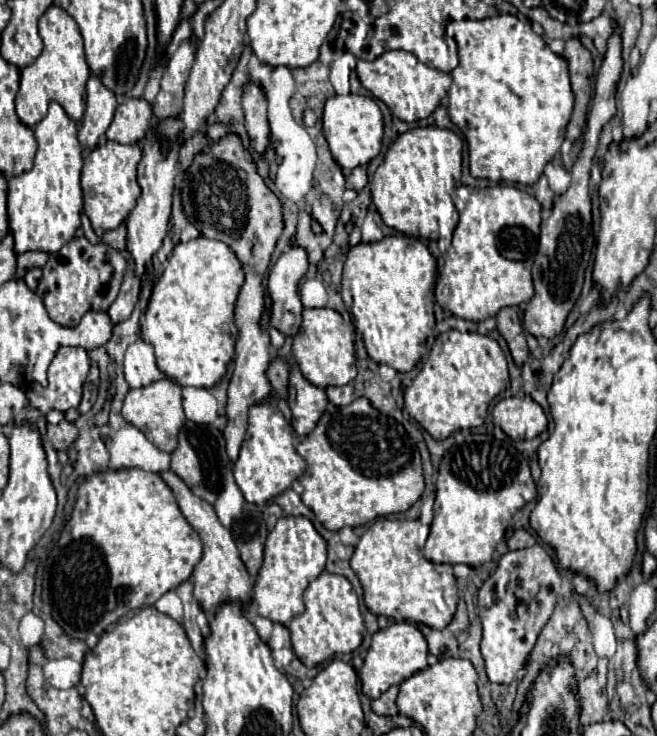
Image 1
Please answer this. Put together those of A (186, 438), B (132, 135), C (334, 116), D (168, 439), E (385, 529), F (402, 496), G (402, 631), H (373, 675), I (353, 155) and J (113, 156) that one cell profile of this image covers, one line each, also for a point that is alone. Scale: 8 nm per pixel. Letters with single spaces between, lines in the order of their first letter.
A
B
C I
D
E
F
G H
J

